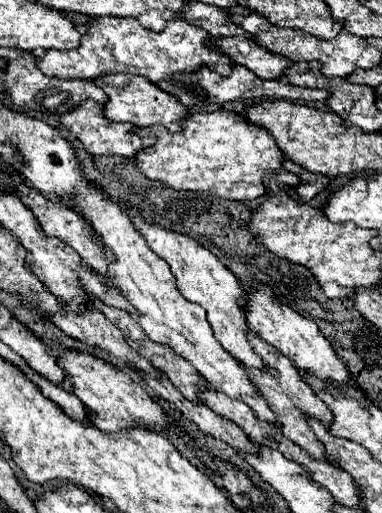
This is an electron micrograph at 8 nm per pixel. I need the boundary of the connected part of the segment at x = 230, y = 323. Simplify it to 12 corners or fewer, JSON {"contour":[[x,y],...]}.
{"contour":[[131,218],[175,276],[207,310],[219,344],[265,370],[249,344],[237,278],[195,240]]}

